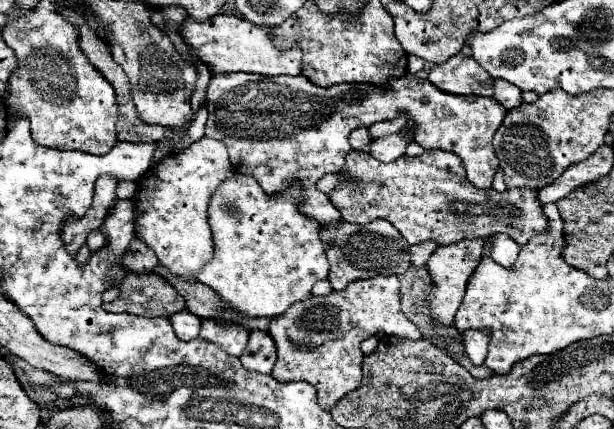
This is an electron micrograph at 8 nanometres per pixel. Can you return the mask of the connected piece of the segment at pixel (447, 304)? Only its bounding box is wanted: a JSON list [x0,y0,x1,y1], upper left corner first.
[426,239,484,327]

